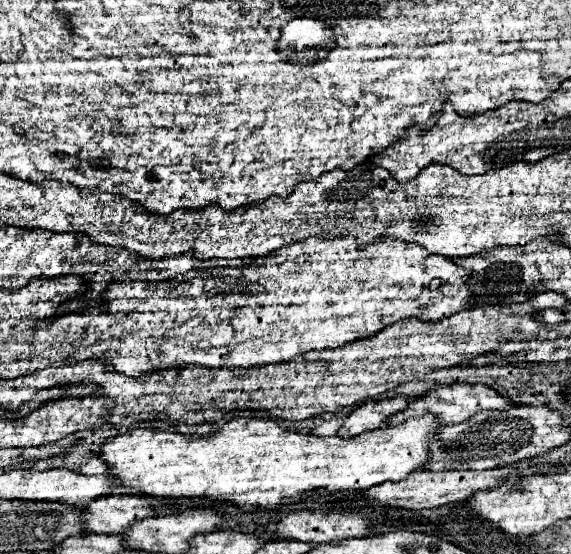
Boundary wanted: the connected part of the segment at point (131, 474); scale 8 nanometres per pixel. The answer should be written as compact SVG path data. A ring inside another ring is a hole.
M420 416L420 418L410 418L398 426L390 426L390 428L378 428L372 432L362 432L358 436L352 438L340 438L340 436L314 436L314 434L298 434L298 432L290 432L290 430L282 430L278 426L278 422L274 420L262 420L262 418L232 418L230 422L224 424L222 430L218 430L216 434L208 434L208 436L196 436L196 434L178 434L178 432L168 432L168 430L132 430L130 434L120 434L116 438L110 438L102 444L102 458L110 464L110 474L116 476L124 486L136 488L140 494L148 494L148 496L158 496L158 498L192 498L192 496L208 496L208 498L218 498L218 500L226 500L236 504L240 510L254 510L254 508L276 508L280 506L280 498L290 498L298 492L308 492L308 490L318 490L318 488L326 488L330 492L336 490L366 490L372 488L376 484L382 484L384 480L398 480L404 478L412 472L424 470L424 466L430 462L430 444L436 442L438 438L438 428L440 422L434 416Z

